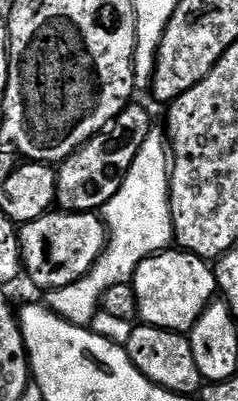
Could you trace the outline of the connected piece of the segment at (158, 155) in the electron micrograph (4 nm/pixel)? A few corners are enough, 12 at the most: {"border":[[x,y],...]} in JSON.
{"border":[[160,131],[139,146],[103,209],[107,243],[79,282],[48,293],[89,326],[101,296],[174,243],[171,153]]}

